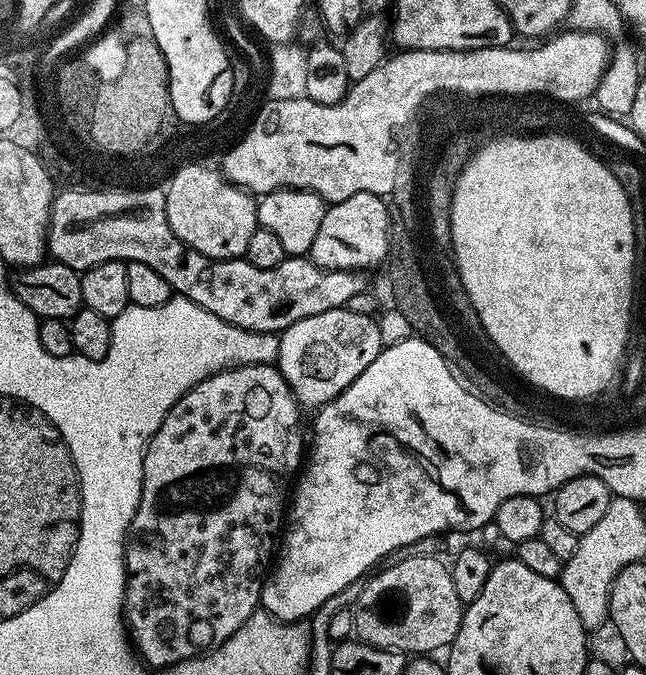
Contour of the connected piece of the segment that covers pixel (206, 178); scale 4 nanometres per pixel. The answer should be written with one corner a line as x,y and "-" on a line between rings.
215,167
188,168
180,171
180,176
172,176
166,184
164,197
168,225
170,230
188,248
198,250
198,254
206,254
215,260
239,260
244,255
246,245
250,242
250,234
258,227
256,223
257,201
237,184
232,184

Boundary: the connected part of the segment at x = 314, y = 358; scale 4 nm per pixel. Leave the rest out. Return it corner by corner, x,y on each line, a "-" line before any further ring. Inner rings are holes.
348,306
326,310
322,314
302,318
302,322
294,322
294,326
279,333
280,345
276,364
282,378
286,378
290,390
296,396
296,401
305,409
319,410
325,404
335,402
338,394
342,394
342,390
346,390
346,386
350,386
350,382
354,382
354,378
358,378
358,374
362,374
362,370
366,370
366,366
374,362
374,358
378,358
382,347
379,323
360,312
351,312
352,310

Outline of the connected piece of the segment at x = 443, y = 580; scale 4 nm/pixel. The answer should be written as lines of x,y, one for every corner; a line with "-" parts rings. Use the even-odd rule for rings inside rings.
424,556
407,558
404,562
399,562
398,565
389,568
381,567
365,583
361,596
355,602
354,615
356,618
355,635
364,643
372,644
376,648
390,648
393,652
405,654
432,654
435,653
435,648
444,650
451,645
464,617
464,608
457,592
454,591
449,565
435,556

